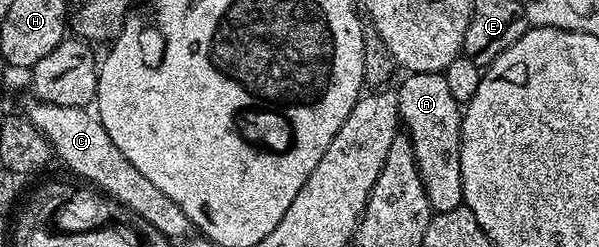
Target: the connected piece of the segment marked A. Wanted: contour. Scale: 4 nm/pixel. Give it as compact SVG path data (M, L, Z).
M443 73L439 74L413 74L401 86L398 86L398 108L400 109L399 121L406 129L406 137L412 142L414 148L414 160L418 164L418 172L422 184L426 188L428 203L432 205L435 213L450 212L458 208L464 201L462 192L462 164L460 163L460 119L462 106L454 100L450 87L446 85Z

